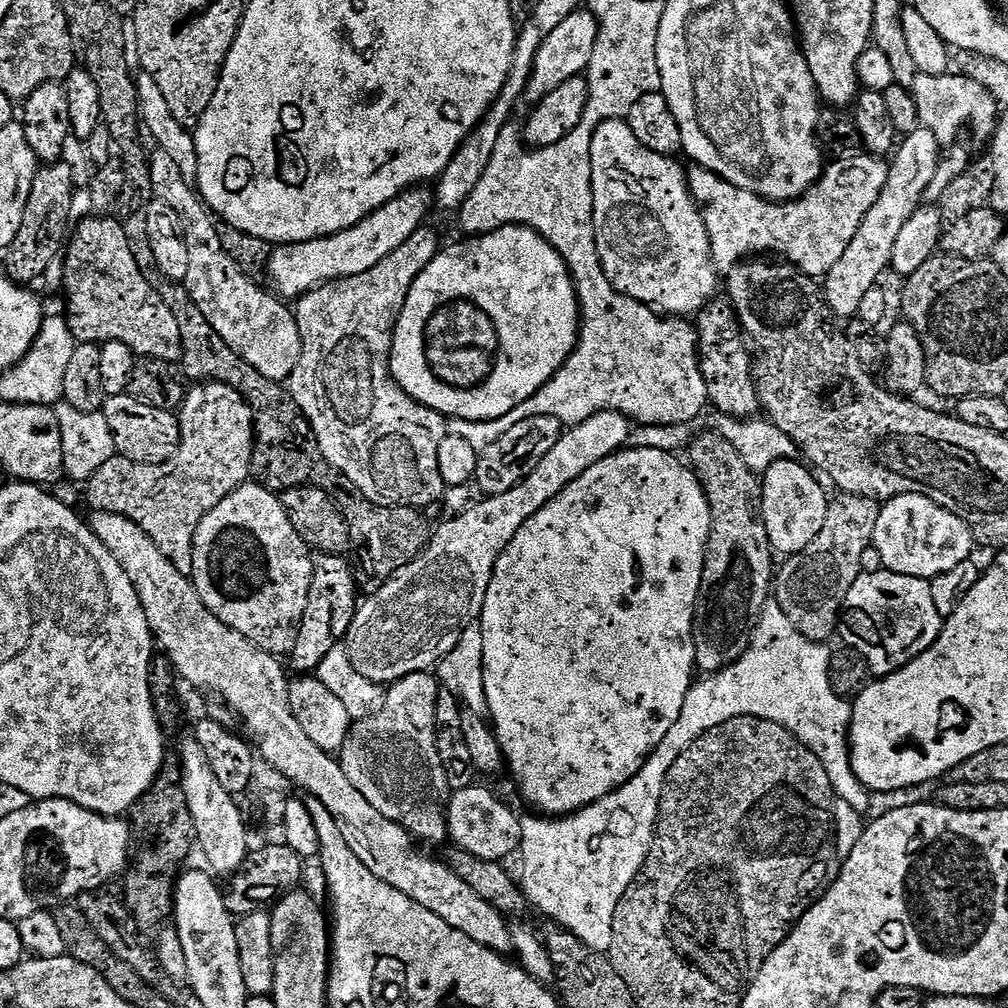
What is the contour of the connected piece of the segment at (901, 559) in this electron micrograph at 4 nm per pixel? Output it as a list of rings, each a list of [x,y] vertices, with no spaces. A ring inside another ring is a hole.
[[[901,492],[880,504],[871,547],[889,572],[933,578],[973,559],[974,541],[968,523],[956,512],[938,506],[923,492]]]

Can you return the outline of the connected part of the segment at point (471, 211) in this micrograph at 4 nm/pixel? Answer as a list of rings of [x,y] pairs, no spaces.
[[[580,136],[580,140],[568,140],[568,144],[556,141],[545,148],[540,147],[540,156],[532,156],[532,160],[516,164],[512,172],[504,172],[504,144],[499,144],[492,149],[492,157],[478,186],[474,186],[474,194],[470,194],[470,198],[466,198],[466,202],[458,209],[460,224],[468,234],[493,232],[507,224],[525,224],[535,229],[556,247],[568,263],[568,270],[576,281],[576,296],[580,300],[580,335],[575,350],[568,356],[568,361],[525,404],[520,404],[497,420],[455,421],[455,432],[476,445],[477,449],[482,450],[487,444],[502,438],[502,434],[506,434],[506,430],[510,430],[510,426],[519,420],[535,416],[553,416],[564,426],[581,424],[599,412],[622,412],[641,425],[692,424],[709,407],[708,387],[700,372],[695,327],[687,319],[665,318],[655,307],[625,296],[604,273],[592,221],[591,145],[592,140],[584,140],[584,136]]]

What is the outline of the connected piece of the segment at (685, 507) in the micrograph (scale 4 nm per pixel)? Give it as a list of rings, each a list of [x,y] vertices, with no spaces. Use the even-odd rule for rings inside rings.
[[[628,446],[587,468],[577,480],[570,482],[570,486],[546,502],[542,510],[534,513],[504,548],[504,553],[494,566],[490,586],[486,590],[486,602],[478,613],[478,623],[482,630],[487,715],[500,743],[507,771],[512,771],[525,802],[533,804],[537,813],[552,818],[567,816],[615,792],[638,774],[662,738],[670,734],[670,726],[678,722],[686,694],[694,683],[694,621],[696,605],[700,602],[704,555],[708,549],[711,529],[710,502],[695,471],[679,455],[653,448]]]

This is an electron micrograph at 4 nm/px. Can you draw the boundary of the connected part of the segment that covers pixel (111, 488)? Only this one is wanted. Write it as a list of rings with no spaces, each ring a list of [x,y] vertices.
[[[200,382],[187,389],[183,404],[178,409],[180,417],[180,445],[169,460],[148,464],[113,454],[95,470],[84,486],[84,500],[95,512],[118,513],[134,521],[182,573],[189,573],[193,566],[194,534],[198,522],[218,502],[222,501],[252,476],[252,445],[256,438],[252,408],[244,395],[228,384]]]

